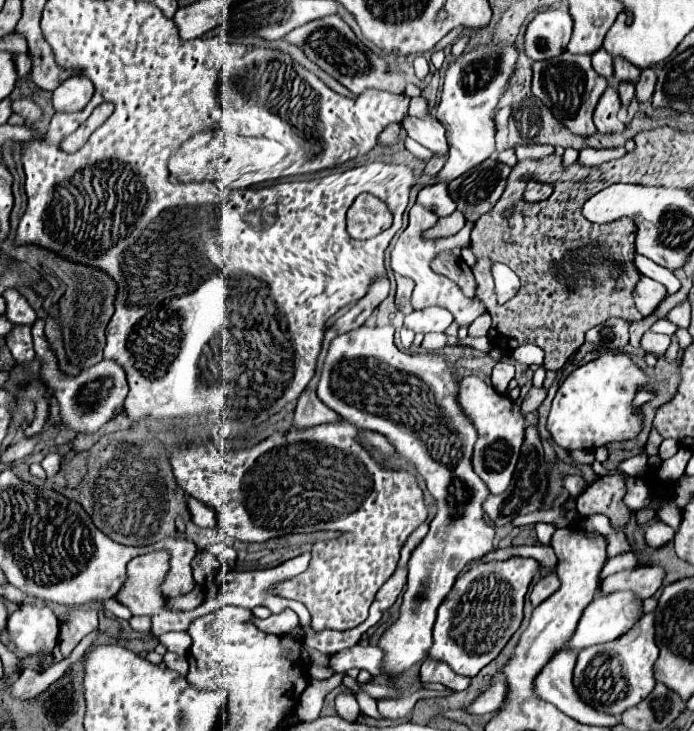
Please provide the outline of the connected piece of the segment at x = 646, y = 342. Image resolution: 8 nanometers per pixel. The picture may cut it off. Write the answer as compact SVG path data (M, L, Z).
M647 332L641 340L641 348L645 352L651 352L651 354L657 354L661 356L671 344L671 336L663 336L663 334L655 334L655 332Z

